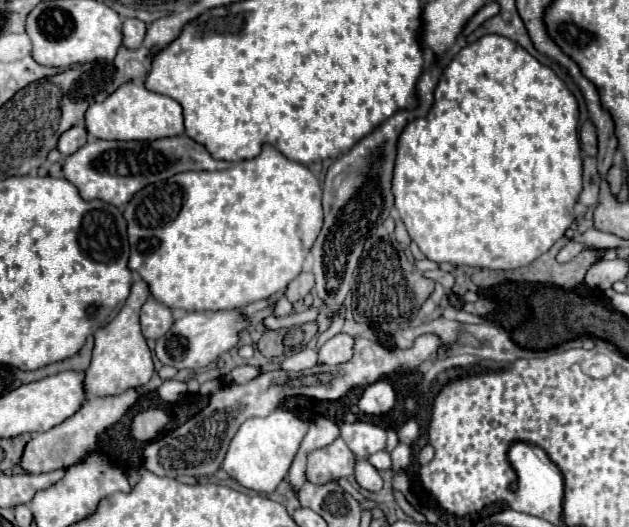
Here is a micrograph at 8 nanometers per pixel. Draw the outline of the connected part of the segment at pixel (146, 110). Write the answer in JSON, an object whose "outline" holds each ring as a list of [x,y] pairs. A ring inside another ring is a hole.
{"outline":[[[134,81],[124,83],[108,95],[102,103],[90,105],[86,111],[86,129],[96,139],[116,139],[116,141],[150,141],[162,137],[174,137],[184,133],[182,107],[172,97],[148,91],[144,85]]]}

